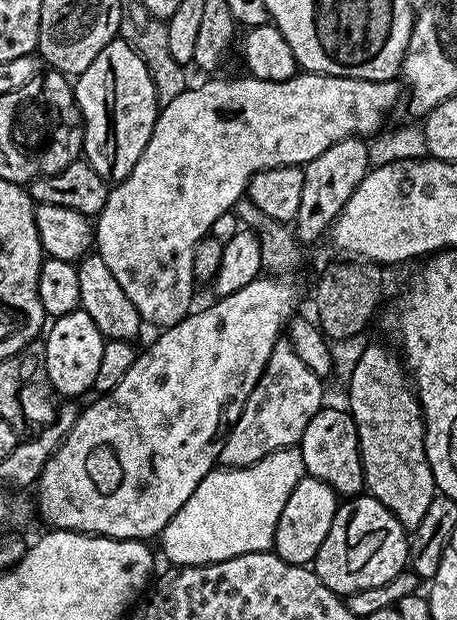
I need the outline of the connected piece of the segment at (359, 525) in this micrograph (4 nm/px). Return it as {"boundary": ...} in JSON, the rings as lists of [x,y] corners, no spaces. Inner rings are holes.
{"boundary":[[[350,497],[336,506],[334,523],[330,523],[330,531],[326,531],[322,547],[318,547],[314,571],[330,591],[341,595],[366,591],[366,587],[382,587],[394,575],[405,572],[409,540],[402,523],[376,497]]]}

